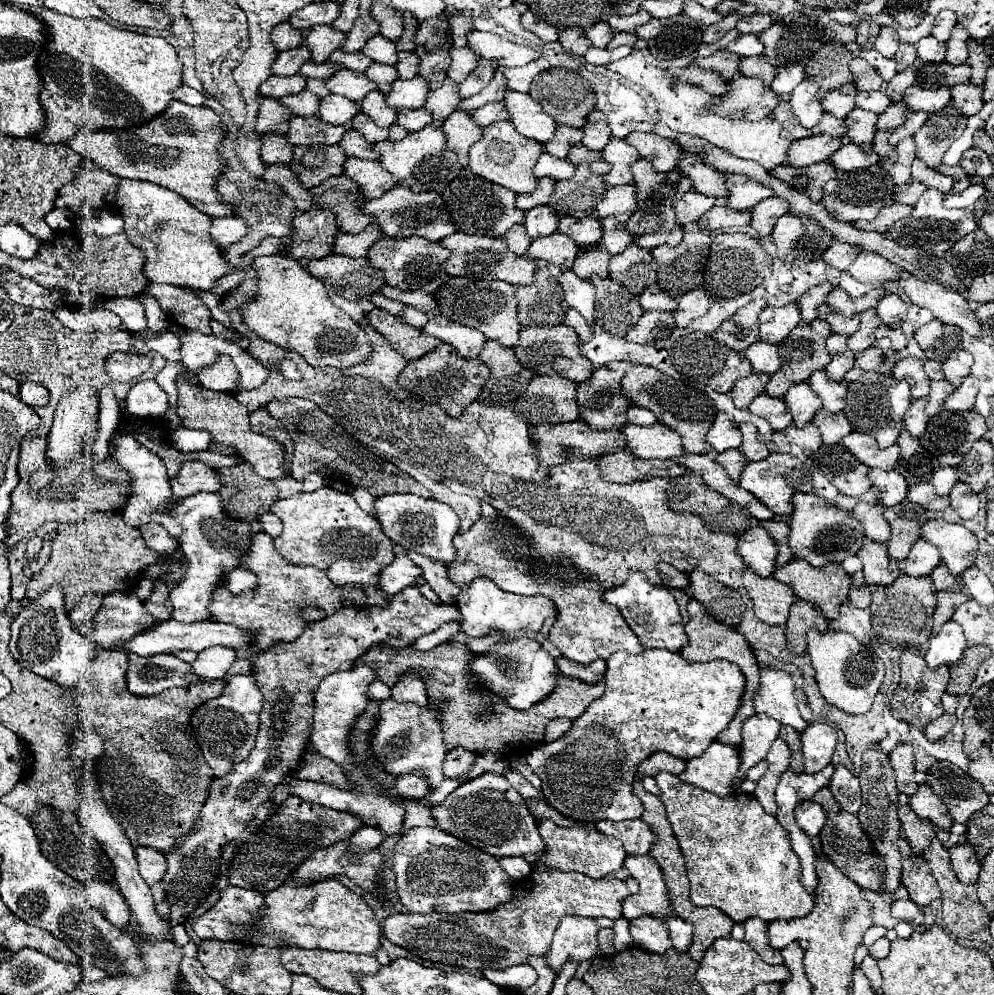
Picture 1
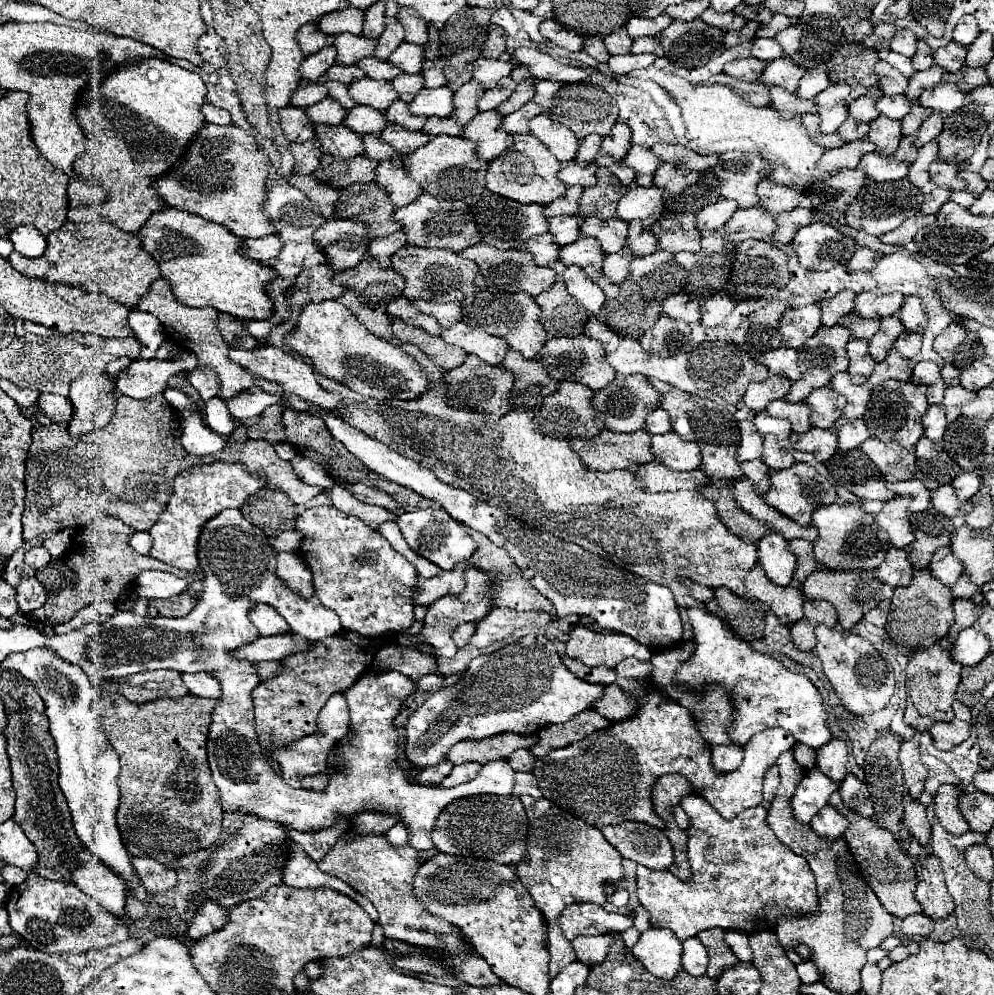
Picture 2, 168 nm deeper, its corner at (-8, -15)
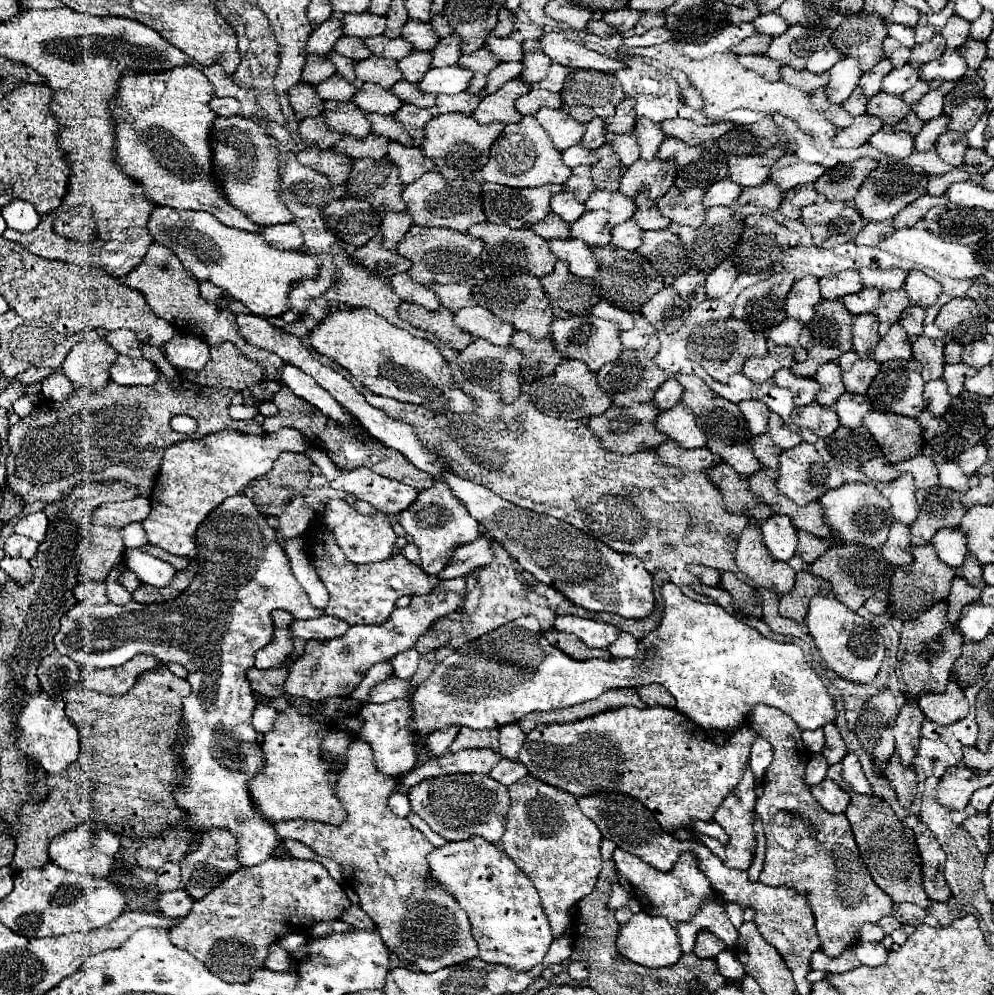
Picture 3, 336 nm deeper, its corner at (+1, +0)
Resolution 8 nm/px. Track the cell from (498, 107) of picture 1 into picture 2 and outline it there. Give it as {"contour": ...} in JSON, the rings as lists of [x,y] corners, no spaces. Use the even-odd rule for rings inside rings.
{"contour":[[[529,101],[519,111],[505,115],[503,129],[507,129],[507,133],[529,133],[531,131],[529,129],[529,121],[535,115],[541,115],[541,113],[547,113],[547,109],[537,105],[537,103],[533,103],[533,101]]]}

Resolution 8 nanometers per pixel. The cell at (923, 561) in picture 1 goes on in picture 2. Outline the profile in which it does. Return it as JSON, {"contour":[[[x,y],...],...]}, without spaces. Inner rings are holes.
{"contour":[[[943,547],[933,555],[929,571],[933,571],[933,575],[939,581],[953,587],[957,583],[957,579],[963,575],[963,563],[959,563],[959,559],[955,559],[955,555],[951,553],[949,547]]]}

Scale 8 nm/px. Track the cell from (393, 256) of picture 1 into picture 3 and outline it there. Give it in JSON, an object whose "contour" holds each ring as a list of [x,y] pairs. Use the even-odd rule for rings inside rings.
{"contour":[[[412,226],[410,232],[406,232],[402,244],[396,246],[396,252],[404,258],[408,258],[412,262],[412,268],[408,270],[408,276],[412,276],[414,282],[418,284],[454,284],[454,282],[468,282],[470,278],[474,278],[474,274],[480,270],[480,252],[482,252],[482,240],[470,238],[462,232],[456,230],[448,230],[448,228],[420,228],[420,226]]]}

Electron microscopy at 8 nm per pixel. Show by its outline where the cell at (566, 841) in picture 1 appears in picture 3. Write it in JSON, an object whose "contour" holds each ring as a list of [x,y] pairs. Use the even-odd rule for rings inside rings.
{"contour":[[[530,774],[508,786],[510,810],[504,832],[504,852],[526,872],[536,886],[542,908],[548,916],[552,936],[558,938],[570,926],[568,906],[574,906],[596,886],[600,874],[600,840],[598,826],[582,814],[578,798],[560,788],[548,786]]]}

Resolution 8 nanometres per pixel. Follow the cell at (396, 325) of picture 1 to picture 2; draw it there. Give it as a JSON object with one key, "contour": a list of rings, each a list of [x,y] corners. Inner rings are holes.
{"contour":[[[395,319],[393,327],[395,327],[395,337],[397,339],[401,339],[403,343],[417,345],[419,349],[423,349],[425,355],[429,355],[433,359],[435,365],[439,365],[445,371],[451,371],[451,369],[459,367],[467,357],[467,353],[461,347],[449,345],[449,343],[443,341],[443,337],[429,335],[427,331],[419,329],[419,327],[413,327],[413,325],[409,325],[401,319]]]}

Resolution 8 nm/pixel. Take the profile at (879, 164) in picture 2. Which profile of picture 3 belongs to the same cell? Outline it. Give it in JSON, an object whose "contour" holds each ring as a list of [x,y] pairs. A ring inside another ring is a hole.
{"contour":[[[876,132],[868,144],[878,152],[894,158],[906,158],[914,150],[914,138],[908,132]]]}

